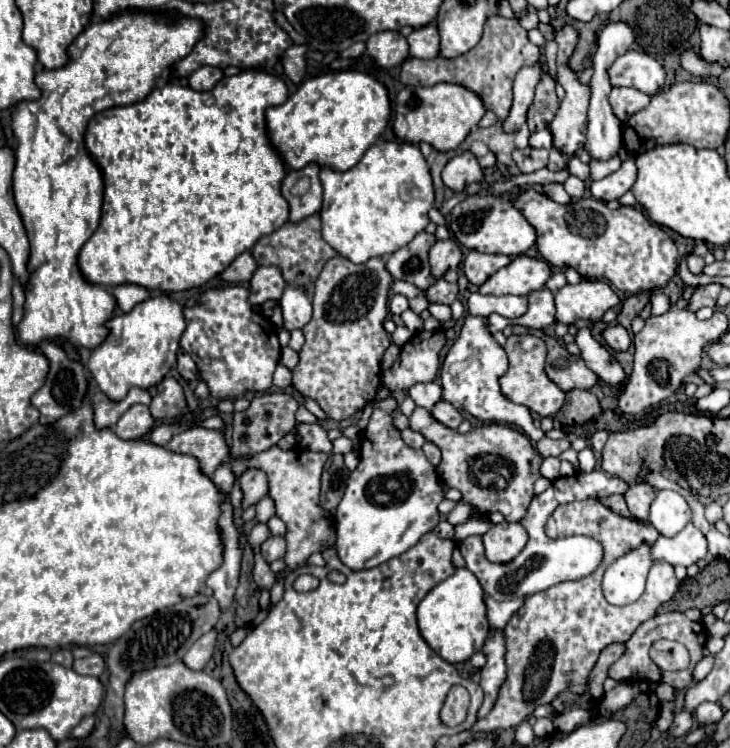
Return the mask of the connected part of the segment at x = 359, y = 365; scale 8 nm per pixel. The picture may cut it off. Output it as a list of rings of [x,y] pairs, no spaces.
[[[335,256],[325,264],[313,286],[313,318],[303,328],[305,344],[299,352],[299,364],[293,368],[293,388],[301,396],[313,398],[331,420],[345,420],[357,414],[365,408],[365,404],[375,400],[381,388],[381,360],[391,344],[391,338],[383,328],[391,284],[393,276],[385,268],[383,258],[371,258],[365,264],[353,264],[343,256]]]

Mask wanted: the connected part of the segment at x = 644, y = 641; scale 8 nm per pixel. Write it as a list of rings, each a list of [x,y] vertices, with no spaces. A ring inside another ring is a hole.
[[[683,612],[657,614],[657,616],[653,616],[651,620],[643,622],[643,624],[635,630],[635,634],[631,636],[631,640],[627,642],[627,650],[625,650],[625,654],[623,654],[623,656],[621,656],[611,668],[609,668],[609,676],[611,676],[613,680],[617,680],[617,682],[623,682],[623,680],[643,682],[643,680],[645,680],[645,682],[657,682],[657,684],[659,684],[659,682],[661,682],[661,670],[651,662],[649,649],[655,640],[664,638],[677,640],[677,642],[683,643],[687,650],[689,650],[689,654],[691,654],[691,664],[689,664],[687,670],[683,670],[683,688],[685,688],[689,682],[693,682],[693,668],[695,668],[697,662],[703,658],[703,648],[705,648],[705,640],[707,640],[707,636],[705,636],[705,628],[703,628],[703,624],[689,620]]]

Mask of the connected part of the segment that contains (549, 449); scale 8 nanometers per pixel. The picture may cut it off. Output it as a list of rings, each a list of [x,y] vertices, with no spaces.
[[[545,436],[545,438],[541,438],[537,442],[537,450],[541,452],[543,458],[547,458],[547,456],[559,456],[567,448],[569,448],[569,440],[567,438],[563,438],[563,440],[551,440],[551,438]]]

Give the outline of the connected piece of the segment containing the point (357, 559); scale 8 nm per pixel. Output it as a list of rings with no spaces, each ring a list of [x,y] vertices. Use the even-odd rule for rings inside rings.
[[[393,394],[373,402],[373,414],[359,448],[361,462],[351,472],[345,496],[335,510],[335,548],[341,562],[351,570],[373,568],[401,556],[439,524],[437,506],[445,500],[445,486],[423,450],[415,450],[403,442],[401,430],[393,420],[395,410],[399,410],[399,404]],[[371,494],[375,494],[375,502]]]

